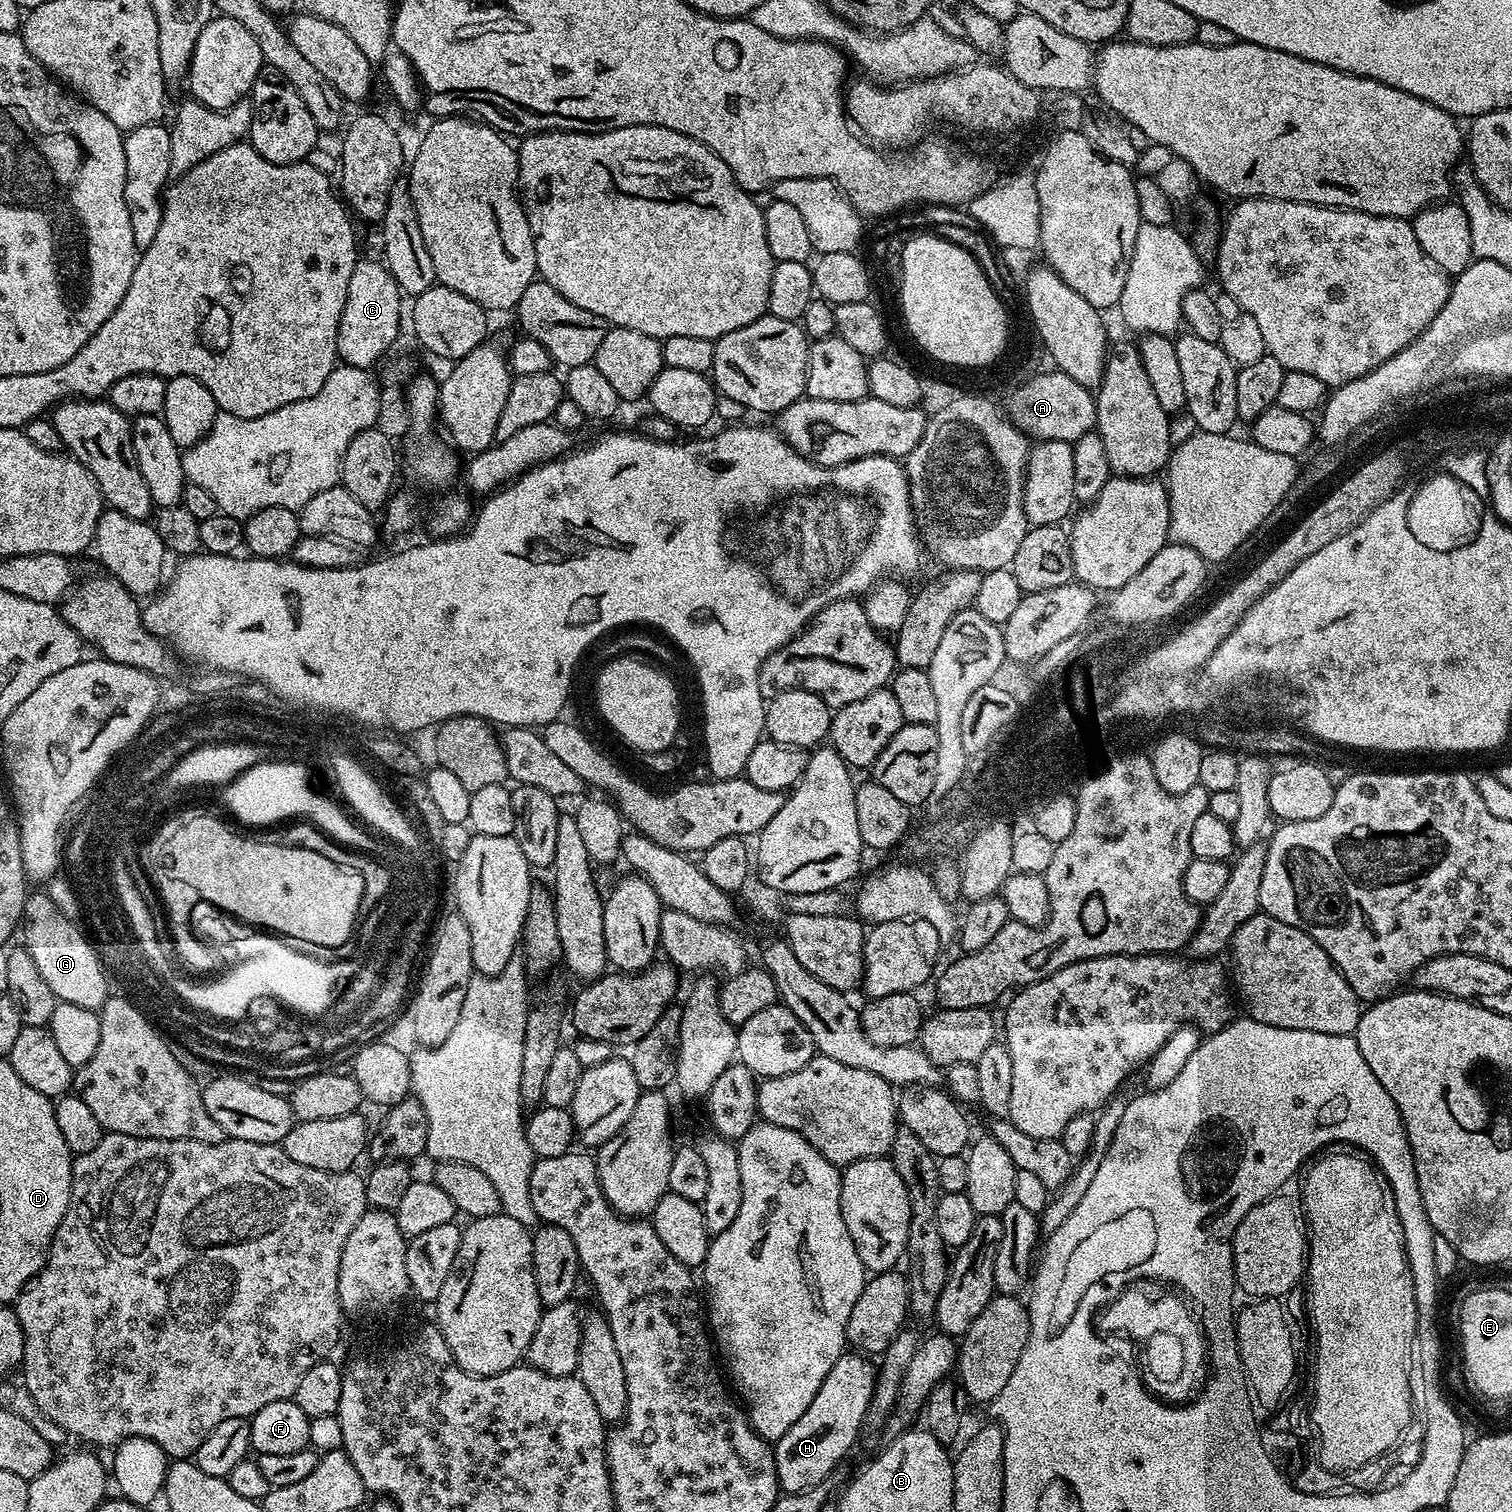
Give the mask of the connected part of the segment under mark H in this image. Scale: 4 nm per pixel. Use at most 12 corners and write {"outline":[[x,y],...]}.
{"outline":[[845,1351],[775,1441],[785,1493],[825,1483],[856,1444],[871,1359]]}

